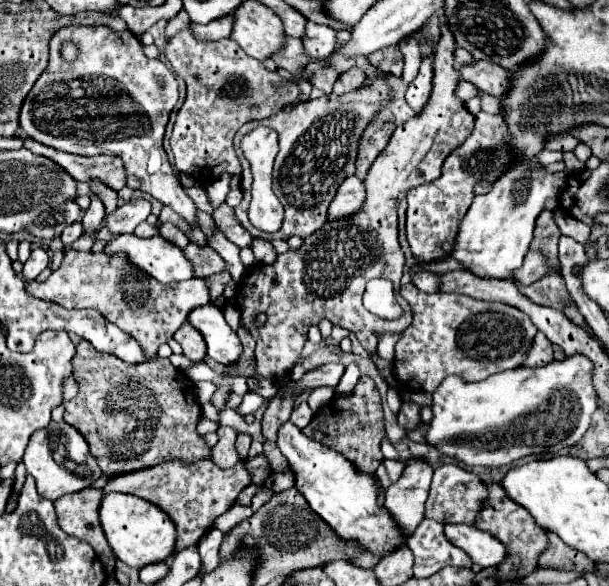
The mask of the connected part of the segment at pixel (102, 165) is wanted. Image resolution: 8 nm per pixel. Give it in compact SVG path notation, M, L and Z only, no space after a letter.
M26 139L24 147L32 149L38 155L52 159L58 165L62 165L76 181L98 179L98 181L106 183L108 187L112 187L114 191L118 191L126 185L124 163L120 163L120 159L116 159L114 155L80 157L80 155L56 151L52 147L44 147L42 143L36 143L32 139Z

